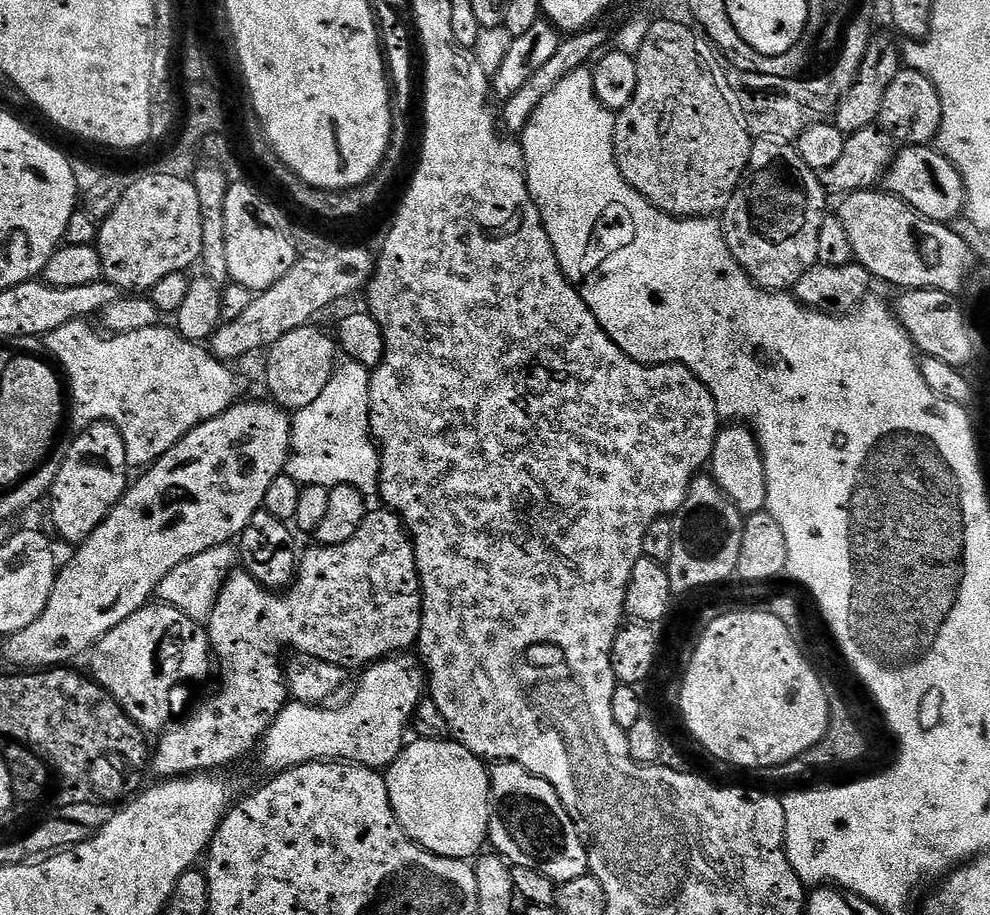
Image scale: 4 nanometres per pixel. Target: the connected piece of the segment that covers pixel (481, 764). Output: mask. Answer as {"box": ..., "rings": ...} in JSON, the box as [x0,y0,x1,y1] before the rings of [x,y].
{"box":[386,738,492,861],"rings":[[[419,738],[413,739],[406,747],[400,751],[400,757],[394,763],[388,765],[386,769],[386,779],[388,782],[388,793],[390,794],[390,802],[394,814],[398,818],[400,825],[404,827],[404,832],[409,838],[415,840],[421,848],[427,852],[433,852],[435,856],[445,856],[451,860],[466,860],[471,861],[481,855],[483,844],[489,843],[488,838],[488,823],[490,822],[490,814],[492,813],[492,791],[490,790],[490,772],[486,767],[485,761],[473,754],[470,750],[466,750],[466,746],[457,742],[455,739],[447,740],[422,740]]]}

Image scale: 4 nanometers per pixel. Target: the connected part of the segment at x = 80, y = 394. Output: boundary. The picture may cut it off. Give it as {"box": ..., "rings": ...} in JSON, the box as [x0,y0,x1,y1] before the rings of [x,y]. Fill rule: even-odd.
{"box":[46,322,248,470],"rings":[[[73,322],[62,326],[58,331],[51,332],[46,338],[46,347],[53,357],[58,358],[58,364],[61,369],[64,368],[68,371],[68,380],[66,376],[66,384],[72,387],[72,396],[70,400],[70,420],[77,424],[77,429],[83,430],[88,425],[93,424],[95,420],[108,420],[110,423],[119,430],[124,439],[124,445],[126,446],[126,458],[129,465],[133,469],[140,468],[139,470],[147,469],[149,466],[155,464],[158,458],[162,458],[162,454],[166,454],[177,444],[181,438],[190,430],[194,430],[202,422],[210,422],[210,418],[218,418],[218,414],[222,414],[225,410],[232,407],[245,395],[244,391],[247,390],[248,384],[244,380],[239,380],[234,373],[231,372],[229,365],[225,361],[217,360],[212,355],[211,351],[203,343],[195,340],[186,340],[175,327],[157,326],[155,328],[147,328],[146,330],[134,330],[130,333],[117,332],[112,335],[101,335],[99,331],[95,332],[92,328],[87,328],[87,323]]]}

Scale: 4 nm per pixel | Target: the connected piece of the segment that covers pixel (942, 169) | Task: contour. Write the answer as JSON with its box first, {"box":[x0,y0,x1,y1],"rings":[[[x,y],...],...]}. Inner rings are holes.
{"box":[882,146,965,224],"rings":[[[904,146],[895,153],[891,164],[882,177],[882,185],[888,192],[897,196],[897,201],[910,205],[926,218],[937,220],[940,224],[948,224],[956,215],[961,215],[965,203],[964,183],[960,181],[958,170],[941,152],[932,146]]]}

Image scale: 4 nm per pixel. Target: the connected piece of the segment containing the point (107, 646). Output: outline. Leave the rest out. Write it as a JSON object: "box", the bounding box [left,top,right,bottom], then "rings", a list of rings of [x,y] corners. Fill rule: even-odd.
{"box":[91,602,214,733],"rings":[[[149,602],[144,607],[138,609],[134,614],[130,614],[130,618],[126,618],[118,626],[114,626],[114,630],[110,630],[103,638],[91,649],[92,656],[92,672],[97,684],[115,698],[120,703],[121,708],[128,713],[129,718],[140,727],[145,733],[159,733],[161,730],[169,727],[173,723],[174,717],[168,713],[168,688],[172,688],[172,684],[176,684],[176,680],[184,680],[184,676],[197,676],[200,680],[200,672],[204,672],[204,664],[214,664],[213,657],[210,655],[210,645],[208,643],[207,631],[197,621],[191,620],[186,614],[182,614],[182,610],[178,610],[169,604],[161,604],[159,602]]]}

